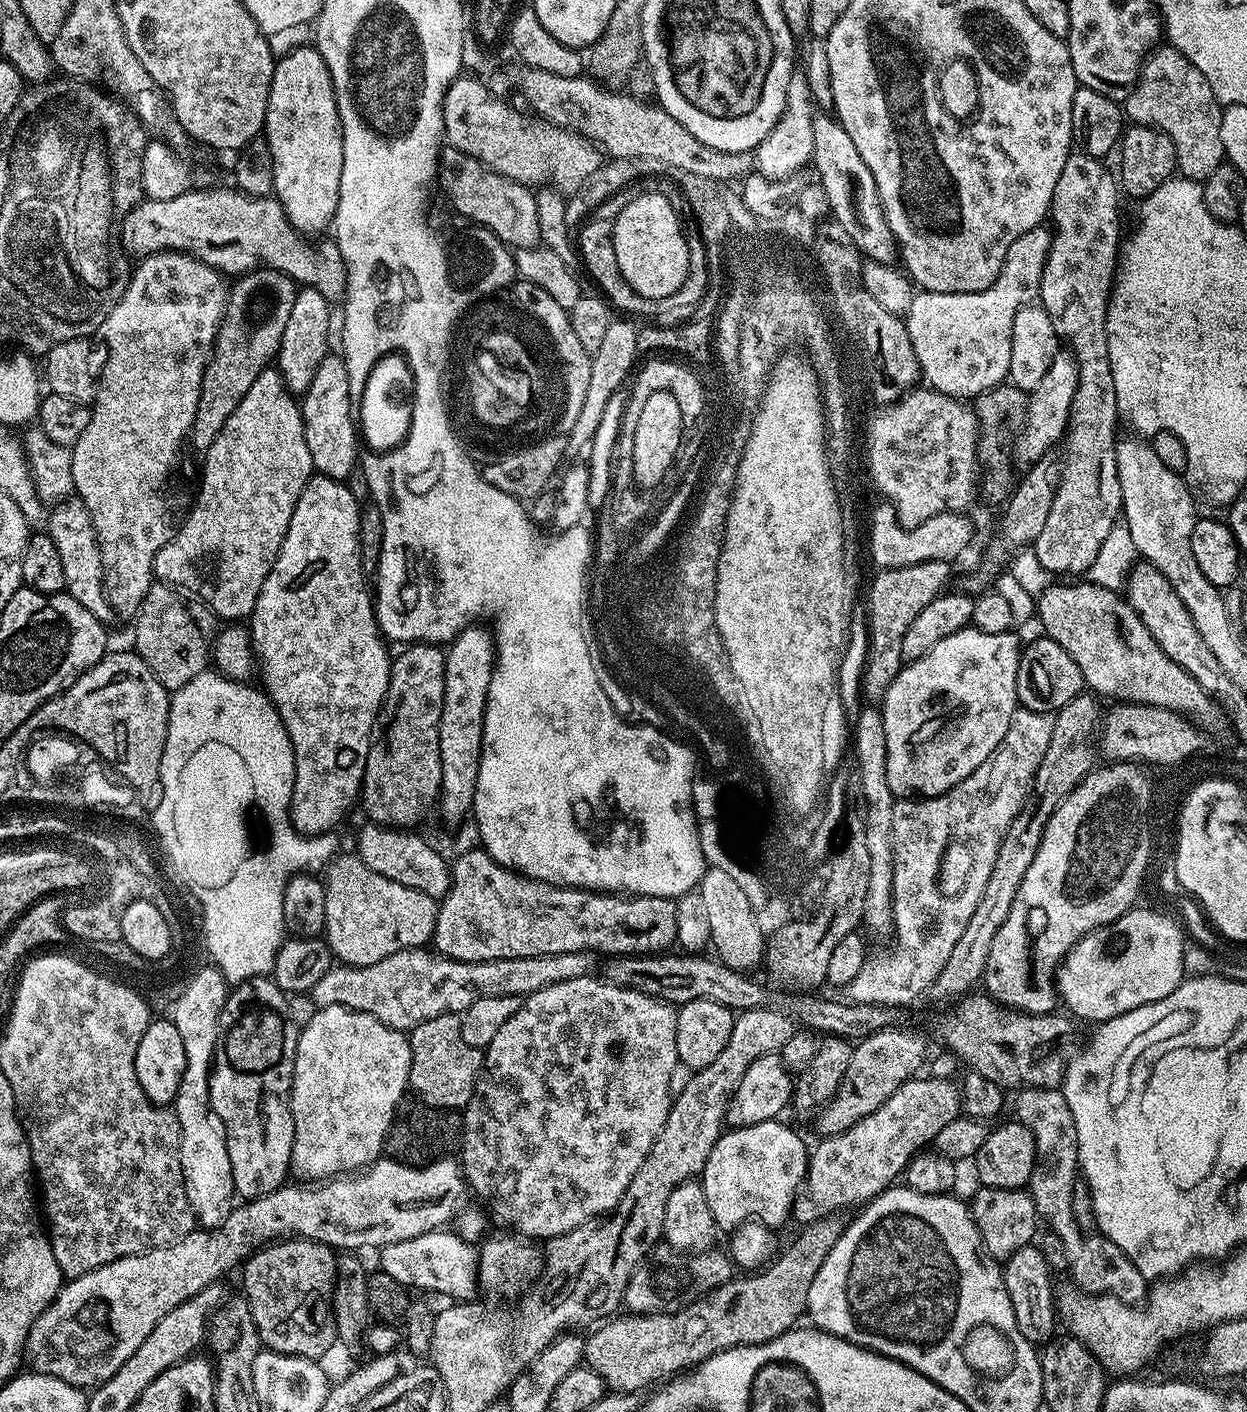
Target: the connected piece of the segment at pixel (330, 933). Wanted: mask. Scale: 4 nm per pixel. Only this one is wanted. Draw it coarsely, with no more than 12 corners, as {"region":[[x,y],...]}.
{"region":[[337,855],[322,936],[341,965],[425,947],[438,900]]}

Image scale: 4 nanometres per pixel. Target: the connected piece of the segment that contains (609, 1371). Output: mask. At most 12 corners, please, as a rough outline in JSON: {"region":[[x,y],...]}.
{"region":[[824,1216],[763,1270],[679,1312],[584,1341],[605,1389],[638,1394],[789,1332],[845,1230]]}

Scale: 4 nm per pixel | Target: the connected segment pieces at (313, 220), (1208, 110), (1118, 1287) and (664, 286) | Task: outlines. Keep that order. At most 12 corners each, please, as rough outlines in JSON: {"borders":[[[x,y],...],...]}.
{"borders":[[[315,47],[276,60],[272,191],[312,238],[336,218],[342,122]],[[1176,48],[1145,60],[1122,104],[1174,142],[1185,180],[1225,163],[1223,107]],[[1021,1088],[1034,1136],[1026,1191],[1094,1296],[1139,1305],[1149,1281],[1110,1238],[1074,1222],[1078,1130],[1063,1091]],[[662,193],[612,221],[618,270],[642,298],[686,281],[684,227]]]}

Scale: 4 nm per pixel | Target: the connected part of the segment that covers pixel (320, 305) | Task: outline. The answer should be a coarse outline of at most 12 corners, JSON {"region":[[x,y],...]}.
{"region":[[304,286],[275,363],[293,394],[329,355],[329,302]]}

